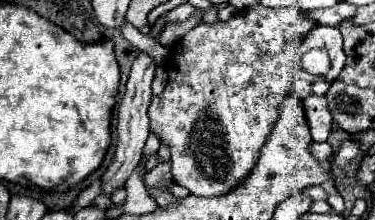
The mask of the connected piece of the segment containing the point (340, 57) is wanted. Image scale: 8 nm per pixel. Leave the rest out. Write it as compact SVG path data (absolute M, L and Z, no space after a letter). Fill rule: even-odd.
M325 25L315 27L311 33L307 33L303 37L303 41L299 41L297 57L301 59L307 53L307 49L313 49L313 47L325 47L327 49L327 53L331 57L331 71L325 75L325 79L327 81L337 79L345 67L345 61L347 61L347 55L343 51L343 37L341 37L339 29L337 27L325 27Z

